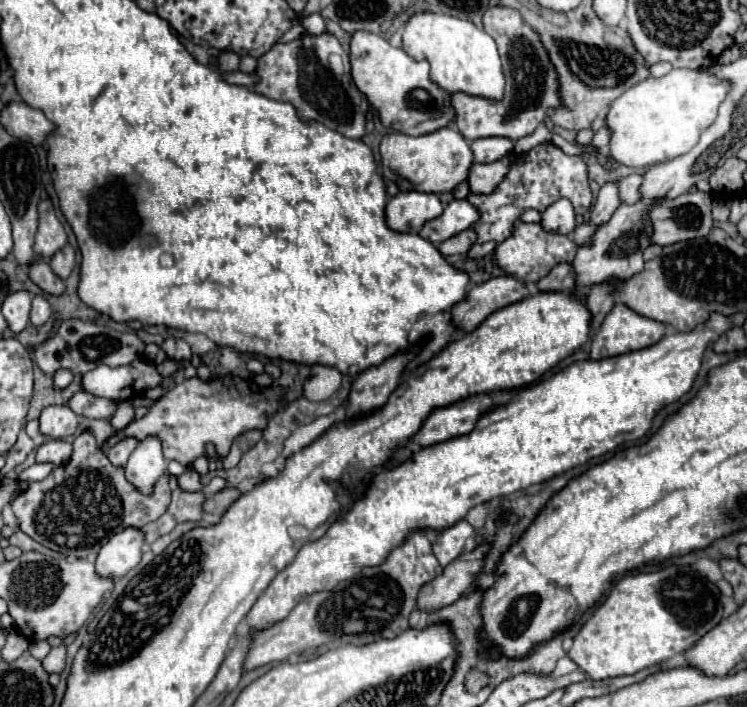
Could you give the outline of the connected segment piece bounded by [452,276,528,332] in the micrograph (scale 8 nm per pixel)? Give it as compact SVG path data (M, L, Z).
M500 276L468 290L466 298L452 308L452 324L462 332L472 332L492 312L520 302L528 296L528 288L514 276Z

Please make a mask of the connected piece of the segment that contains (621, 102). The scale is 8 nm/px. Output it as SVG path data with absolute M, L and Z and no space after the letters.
M678 68L662 78L646 78L644 82L638 82L636 86L622 92L608 108L606 114L606 128L610 130L610 156L624 166L642 168L660 164L666 160L672 160L676 156L686 154L700 138L700 132L708 128L718 112L718 106L728 94L728 82L706 74L704 70L686 70Z

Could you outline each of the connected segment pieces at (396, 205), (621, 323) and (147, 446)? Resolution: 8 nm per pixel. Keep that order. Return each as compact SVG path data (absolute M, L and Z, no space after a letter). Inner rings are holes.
M400 192L386 204L386 224L394 232L418 232L428 220L442 214L436 194Z
M616 302L614 308L606 314L606 320L602 322L598 334L592 338L590 358L602 360L632 350L642 350L646 346L656 344L664 334L664 324L644 318L628 306Z
M148 436L138 442L126 464L126 478L142 492L152 492L156 480L166 470L168 462L162 456L162 442L158 436Z

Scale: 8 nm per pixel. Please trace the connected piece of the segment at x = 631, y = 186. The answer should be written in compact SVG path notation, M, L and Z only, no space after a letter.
M630 174L626 178L620 180L620 190L618 190L618 196L620 196L620 202L624 204L636 204L642 200L642 192L640 192L640 186L642 186L642 176L640 174Z

